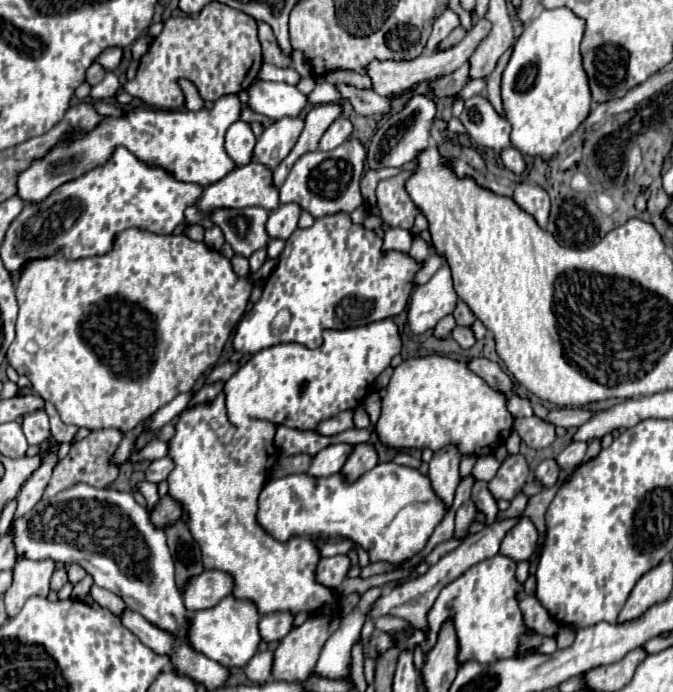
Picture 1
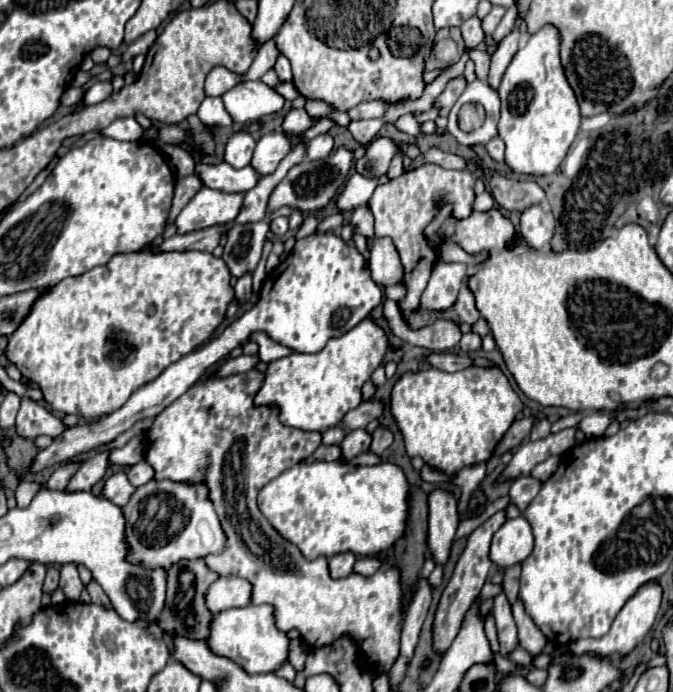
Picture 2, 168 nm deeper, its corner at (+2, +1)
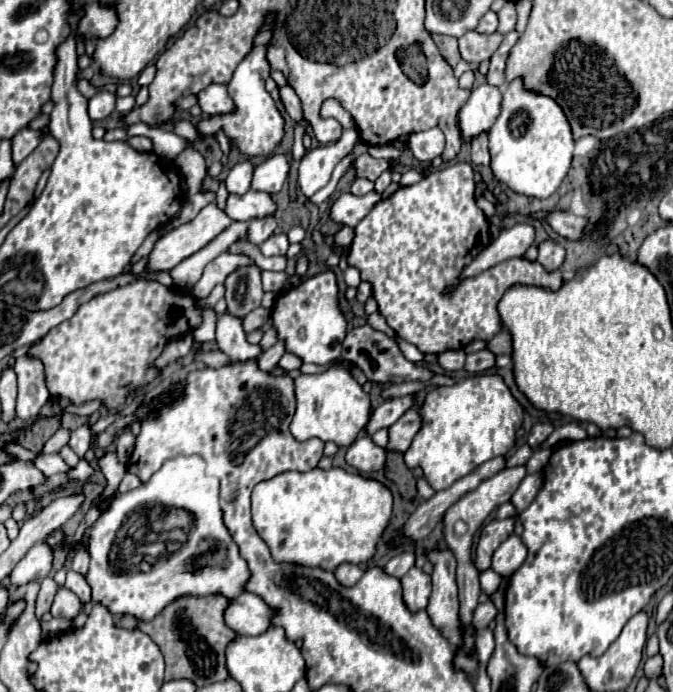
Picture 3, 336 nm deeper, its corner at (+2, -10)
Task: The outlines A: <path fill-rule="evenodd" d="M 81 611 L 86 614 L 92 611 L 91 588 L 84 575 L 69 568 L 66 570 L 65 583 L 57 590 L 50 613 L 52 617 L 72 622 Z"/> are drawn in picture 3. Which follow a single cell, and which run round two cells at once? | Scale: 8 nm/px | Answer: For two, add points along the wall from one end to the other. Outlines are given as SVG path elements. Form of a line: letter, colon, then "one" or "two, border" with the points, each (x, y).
A: two, border (62, 586), (68, 588), (82, 602), (84, 610)

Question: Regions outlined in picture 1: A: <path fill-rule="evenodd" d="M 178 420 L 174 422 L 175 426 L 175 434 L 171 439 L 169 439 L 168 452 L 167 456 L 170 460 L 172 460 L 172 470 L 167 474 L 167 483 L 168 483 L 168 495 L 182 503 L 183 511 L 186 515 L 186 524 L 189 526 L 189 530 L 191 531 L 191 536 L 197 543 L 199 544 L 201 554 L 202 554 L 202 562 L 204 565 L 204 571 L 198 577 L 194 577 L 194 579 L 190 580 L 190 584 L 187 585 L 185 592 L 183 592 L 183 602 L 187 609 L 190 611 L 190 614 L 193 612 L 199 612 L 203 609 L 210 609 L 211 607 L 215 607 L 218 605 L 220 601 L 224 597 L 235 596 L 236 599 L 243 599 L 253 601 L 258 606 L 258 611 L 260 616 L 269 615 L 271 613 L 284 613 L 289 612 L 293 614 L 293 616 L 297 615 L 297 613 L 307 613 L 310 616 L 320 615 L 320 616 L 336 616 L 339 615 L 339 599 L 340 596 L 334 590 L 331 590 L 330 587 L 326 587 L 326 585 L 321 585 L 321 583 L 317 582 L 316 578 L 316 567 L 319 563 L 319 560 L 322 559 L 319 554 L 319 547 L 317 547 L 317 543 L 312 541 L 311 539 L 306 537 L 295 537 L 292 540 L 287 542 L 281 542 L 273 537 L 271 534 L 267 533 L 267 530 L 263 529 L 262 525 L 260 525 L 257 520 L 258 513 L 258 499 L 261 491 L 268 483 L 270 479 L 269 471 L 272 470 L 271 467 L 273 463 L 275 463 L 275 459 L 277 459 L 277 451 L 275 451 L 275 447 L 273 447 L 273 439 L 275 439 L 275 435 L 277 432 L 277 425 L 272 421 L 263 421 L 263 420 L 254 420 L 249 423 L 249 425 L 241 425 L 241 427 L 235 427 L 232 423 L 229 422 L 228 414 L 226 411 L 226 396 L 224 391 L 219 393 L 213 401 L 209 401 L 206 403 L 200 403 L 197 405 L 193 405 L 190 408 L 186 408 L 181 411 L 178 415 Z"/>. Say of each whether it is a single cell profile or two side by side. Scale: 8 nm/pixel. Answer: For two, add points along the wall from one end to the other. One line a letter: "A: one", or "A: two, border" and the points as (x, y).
A: two, border (204, 570), (217, 569), (227, 572), (233, 580), (232, 595)

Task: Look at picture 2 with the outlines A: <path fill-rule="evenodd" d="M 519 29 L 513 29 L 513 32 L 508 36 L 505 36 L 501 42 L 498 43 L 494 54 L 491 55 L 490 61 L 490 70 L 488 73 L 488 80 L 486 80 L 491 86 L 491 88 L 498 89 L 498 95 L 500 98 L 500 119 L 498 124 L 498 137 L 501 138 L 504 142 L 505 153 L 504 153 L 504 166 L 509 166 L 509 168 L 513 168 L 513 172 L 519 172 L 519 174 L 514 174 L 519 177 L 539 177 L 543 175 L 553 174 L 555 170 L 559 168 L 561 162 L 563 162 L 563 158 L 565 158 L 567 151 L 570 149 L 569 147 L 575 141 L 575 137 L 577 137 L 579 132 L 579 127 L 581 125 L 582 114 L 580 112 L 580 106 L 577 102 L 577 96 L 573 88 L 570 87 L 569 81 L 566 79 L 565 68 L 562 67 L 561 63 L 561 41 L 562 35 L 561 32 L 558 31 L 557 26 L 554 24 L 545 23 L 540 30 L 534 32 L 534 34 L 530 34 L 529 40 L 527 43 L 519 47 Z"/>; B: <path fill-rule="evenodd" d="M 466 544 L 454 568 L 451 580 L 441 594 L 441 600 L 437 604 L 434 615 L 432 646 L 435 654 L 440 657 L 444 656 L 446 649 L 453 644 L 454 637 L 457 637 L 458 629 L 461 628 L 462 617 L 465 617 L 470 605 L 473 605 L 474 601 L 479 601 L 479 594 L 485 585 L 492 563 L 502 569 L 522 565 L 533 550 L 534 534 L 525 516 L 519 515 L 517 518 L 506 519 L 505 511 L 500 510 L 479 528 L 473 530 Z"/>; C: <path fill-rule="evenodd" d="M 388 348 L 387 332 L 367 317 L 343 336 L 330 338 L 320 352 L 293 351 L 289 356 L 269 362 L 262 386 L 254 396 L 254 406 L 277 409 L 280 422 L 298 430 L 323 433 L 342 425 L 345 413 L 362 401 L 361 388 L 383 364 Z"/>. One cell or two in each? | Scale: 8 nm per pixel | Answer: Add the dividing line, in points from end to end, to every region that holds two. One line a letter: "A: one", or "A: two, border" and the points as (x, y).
A: two, border (520, 47), (504, 70), (498, 88)
B: two, border (506, 519), (492, 535), (488, 551), (488, 557), (492, 562)
C: one

